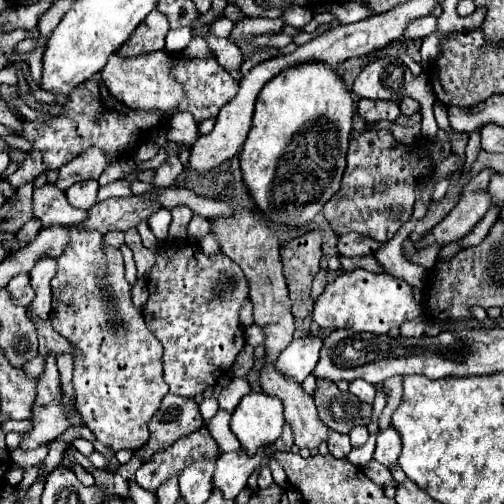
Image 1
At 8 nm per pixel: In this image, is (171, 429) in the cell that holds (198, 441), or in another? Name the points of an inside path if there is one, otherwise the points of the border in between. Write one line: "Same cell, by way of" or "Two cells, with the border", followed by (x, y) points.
Two cells, with the border (143, 463), (149, 462), (158, 452), (166, 450), (177, 440), (180, 440), (180, 438), (190, 436), (190, 434), (200, 430), (205, 425)

